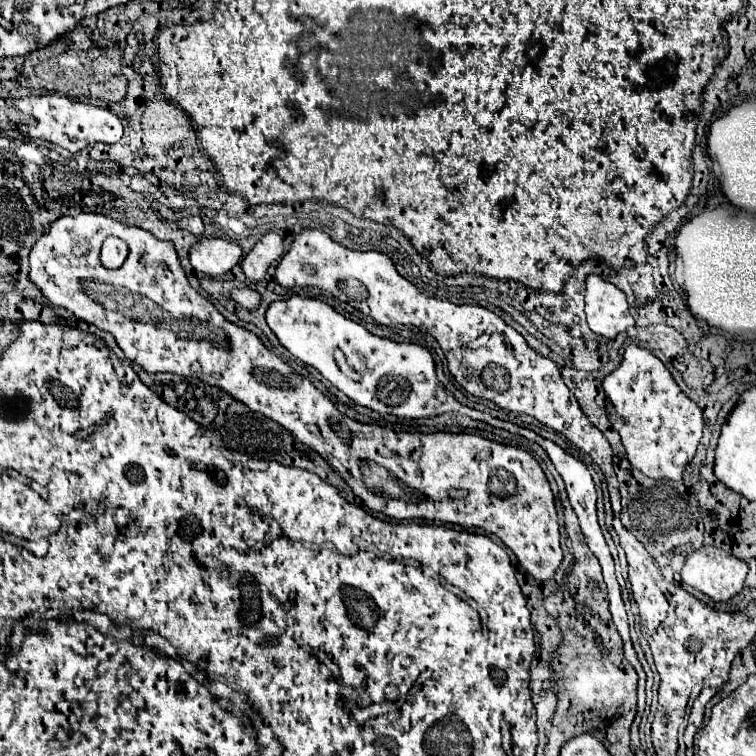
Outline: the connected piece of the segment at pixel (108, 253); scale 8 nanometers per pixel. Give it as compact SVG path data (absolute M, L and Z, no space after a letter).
M107 239L101 249L101 263L105 269L119 269L127 259L127 245L119 239Z

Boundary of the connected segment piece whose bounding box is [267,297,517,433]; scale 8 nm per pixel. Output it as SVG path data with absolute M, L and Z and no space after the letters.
M305 297L275 301L267 309L267 325L293 357L315 367L327 381L331 381L331 385L361 407L369 407L381 415L389 413L405 419L421 419L453 411L485 421L497 429L517 433L517 425L495 419L489 413L469 409L453 399L453 395L437 381L435 361L425 347L377 337L359 323L345 319L323 301Z

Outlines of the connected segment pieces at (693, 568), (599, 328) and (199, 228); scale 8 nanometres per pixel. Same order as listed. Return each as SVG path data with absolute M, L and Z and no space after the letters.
M703 547L689 553L681 579L713 601L729 601L743 589L747 571L747 563L731 553L717 547Z
M595 273L589 275L585 283L585 313L589 329L595 335L615 339L617 333L635 325L625 293L621 289L609 281L603 281Z
M201 217L181 219L181 221L179 221L179 227L181 227L181 229L187 229L187 231L193 233L193 235L203 235L203 221L201 221Z

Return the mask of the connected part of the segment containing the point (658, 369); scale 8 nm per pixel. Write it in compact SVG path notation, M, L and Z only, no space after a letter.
M629 345L625 349L621 365L603 379L603 389L607 395L609 421L611 421L613 429L617 429L617 433L621 435L629 463L651 479L681 481L685 467L695 457L697 445L701 441L703 415L701 415L701 409L697 407L697 403L691 401L681 391L681 387L675 383L669 369L655 355L651 355L647 349L641 349L637 345Z

